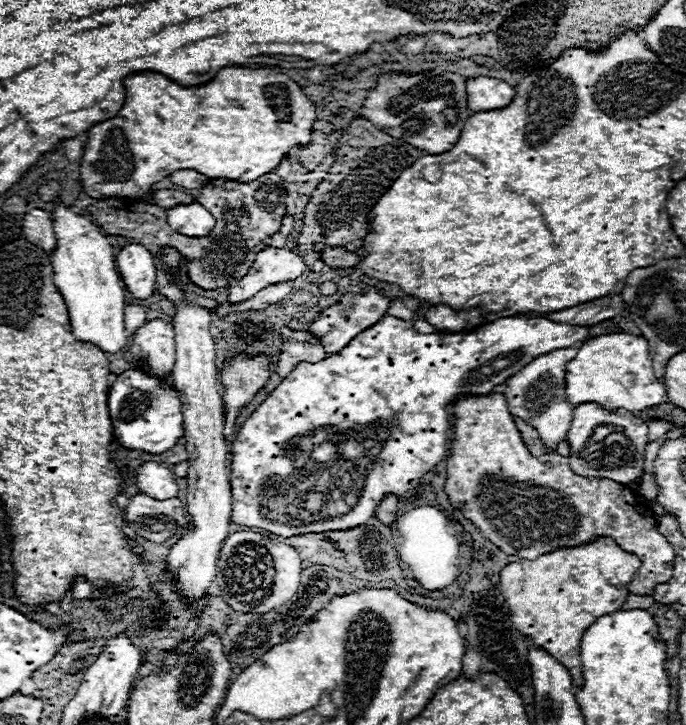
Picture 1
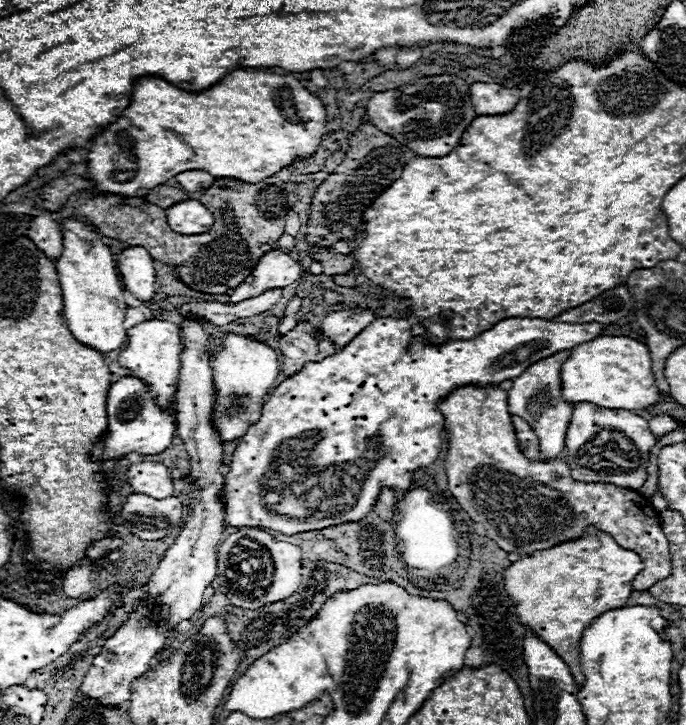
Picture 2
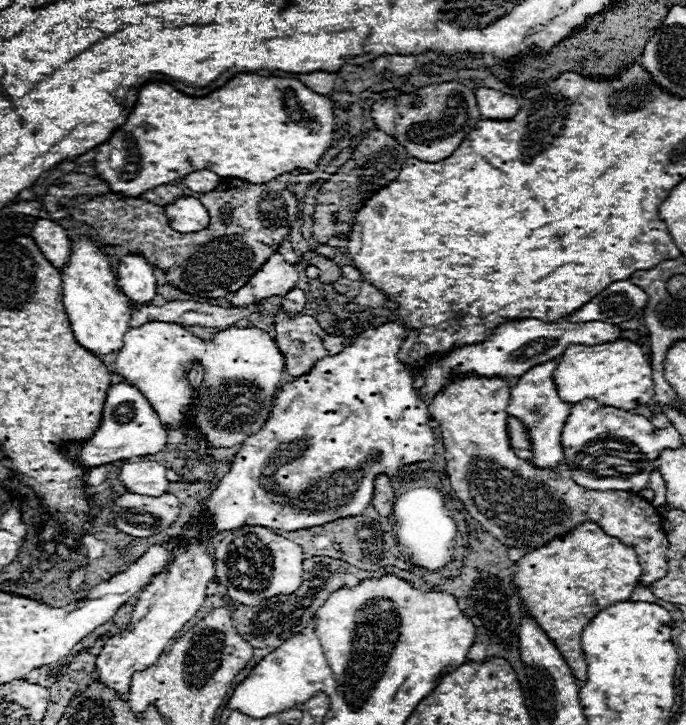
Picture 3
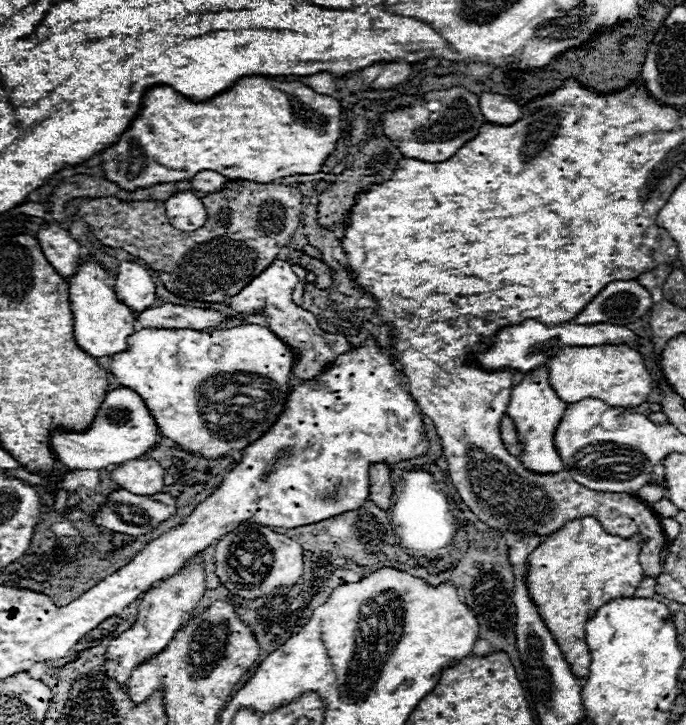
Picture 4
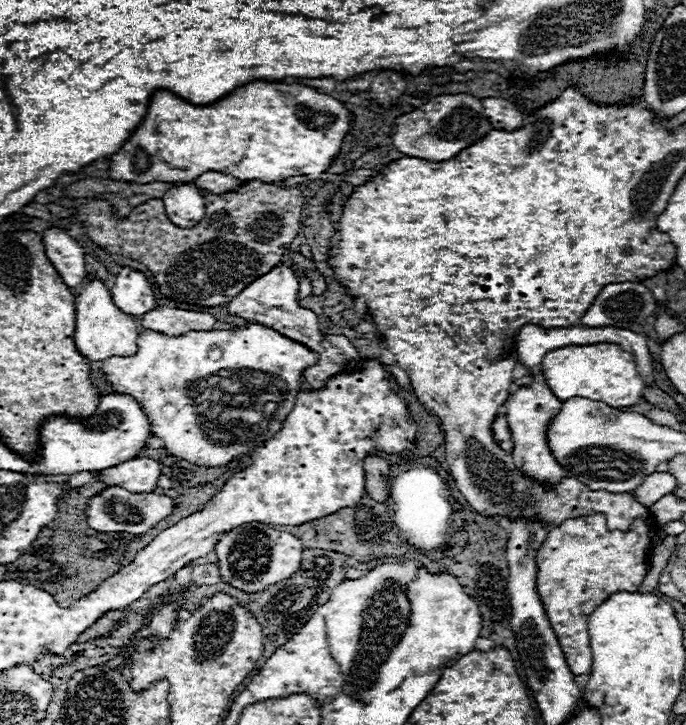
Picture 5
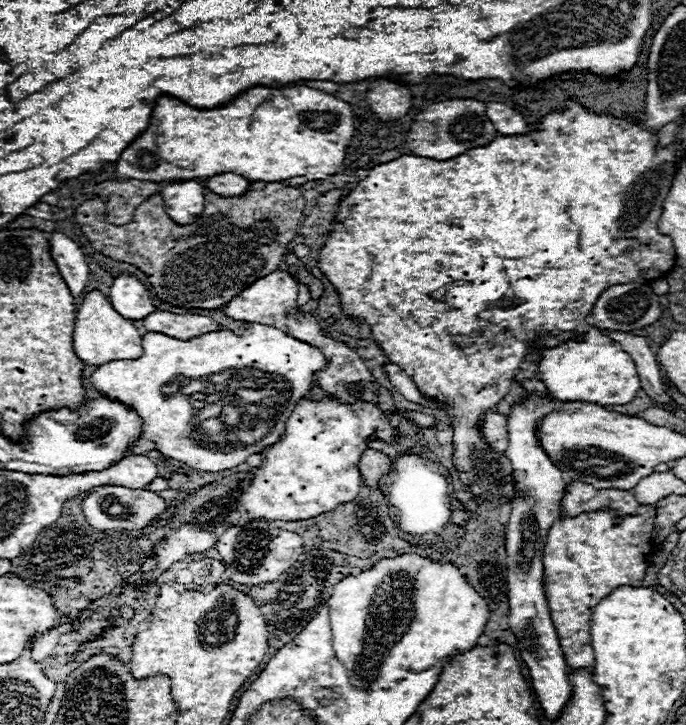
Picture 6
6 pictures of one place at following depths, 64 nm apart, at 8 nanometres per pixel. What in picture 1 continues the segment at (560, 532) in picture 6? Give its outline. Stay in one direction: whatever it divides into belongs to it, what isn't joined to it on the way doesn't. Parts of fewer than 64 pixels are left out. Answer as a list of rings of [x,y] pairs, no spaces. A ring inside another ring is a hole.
[[[598,538],[588,546],[562,548],[536,560],[518,560],[500,570],[500,590],[510,608],[512,626],[534,646],[546,650],[568,668],[574,686],[582,686],[580,640],[596,618],[622,608],[628,582],[640,568],[640,560],[624,552],[612,538]]]

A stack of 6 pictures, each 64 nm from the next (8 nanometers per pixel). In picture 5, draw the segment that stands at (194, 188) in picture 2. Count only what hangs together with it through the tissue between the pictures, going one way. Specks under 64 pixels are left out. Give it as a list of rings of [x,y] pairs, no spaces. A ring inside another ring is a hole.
[[[206,172],[206,174],[200,174],[194,184],[200,188],[200,190],[208,190],[212,194],[222,194],[222,192],[228,192],[228,190],[234,190],[238,188],[242,182],[234,176],[228,176],[228,174],[222,174],[222,172]]]

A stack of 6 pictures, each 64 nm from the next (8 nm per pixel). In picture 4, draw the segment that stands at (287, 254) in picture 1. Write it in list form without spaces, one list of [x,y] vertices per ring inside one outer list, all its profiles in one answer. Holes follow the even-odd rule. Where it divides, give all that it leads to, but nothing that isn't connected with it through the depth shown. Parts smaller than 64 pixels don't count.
[[[276,258],[276,262],[272,262],[272,266],[264,270],[264,274],[258,274],[248,286],[244,286],[244,290],[240,290],[240,294],[232,296],[228,304],[234,312],[240,314],[254,314],[262,310],[262,314],[270,320],[272,332],[280,336],[290,350],[296,350],[296,366],[292,366],[292,374],[300,380],[310,380],[316,378],[328,362],[334,362],[336,356],[350,350],[352,344],[340,334],[326,334],[322,328],[318,328],[316,316],[312,312],[306,312],[300,306],[292,304],[292,290],[298,282],[300,278],[290,268],[290,264]]]

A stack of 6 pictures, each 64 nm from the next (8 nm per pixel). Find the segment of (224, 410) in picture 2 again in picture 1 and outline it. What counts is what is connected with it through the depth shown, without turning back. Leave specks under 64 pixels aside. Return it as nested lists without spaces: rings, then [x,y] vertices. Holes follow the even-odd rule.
[[[238,354],[234,360],[226,360],[220,372],[220,382],[224,384],[224,404],[226,404],[226,424],[224,434],[234,434],[234,420],[240,410],[254,398],[254,394],[266,384],[270,376],[270,356],[244,356]]]

